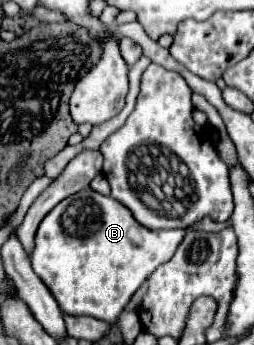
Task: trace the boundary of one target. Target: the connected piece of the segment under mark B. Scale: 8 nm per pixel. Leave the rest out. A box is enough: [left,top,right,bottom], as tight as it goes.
[31,189,187,325]

